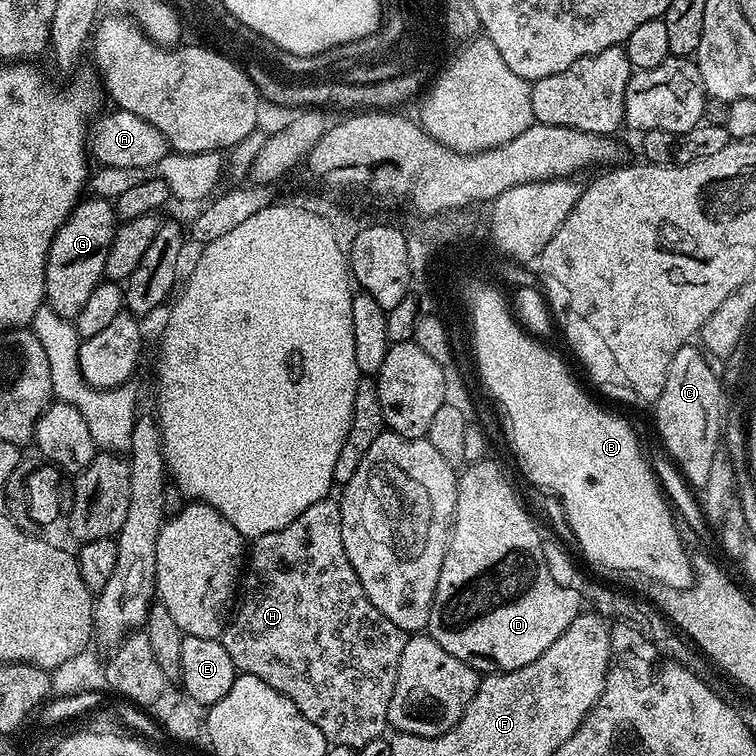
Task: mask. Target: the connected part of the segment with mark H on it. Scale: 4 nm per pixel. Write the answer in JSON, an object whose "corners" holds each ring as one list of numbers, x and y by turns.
{"corners":[[339,499,314,502,290,526,255,537,246,556,244,586,247,586,244,601,242,596,222,637,237,673,262,678,266,686,290,698,322,730,329,745,359,750,381,739,384,728,389,727,390,698,408,636,362,590,362,582,358,582,358,574,354,574,354,566,350,566,350,558,346,558,342,546]]}

